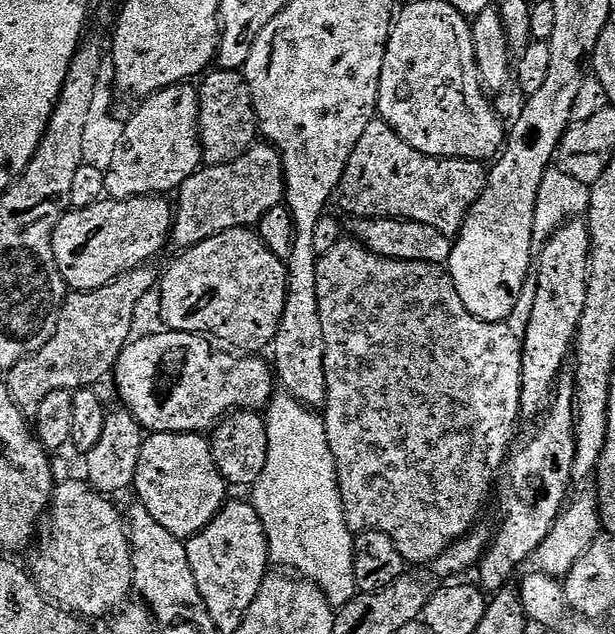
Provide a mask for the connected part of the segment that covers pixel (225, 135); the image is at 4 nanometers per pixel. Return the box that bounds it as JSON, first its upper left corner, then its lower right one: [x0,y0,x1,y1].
[198,70,260,166]

